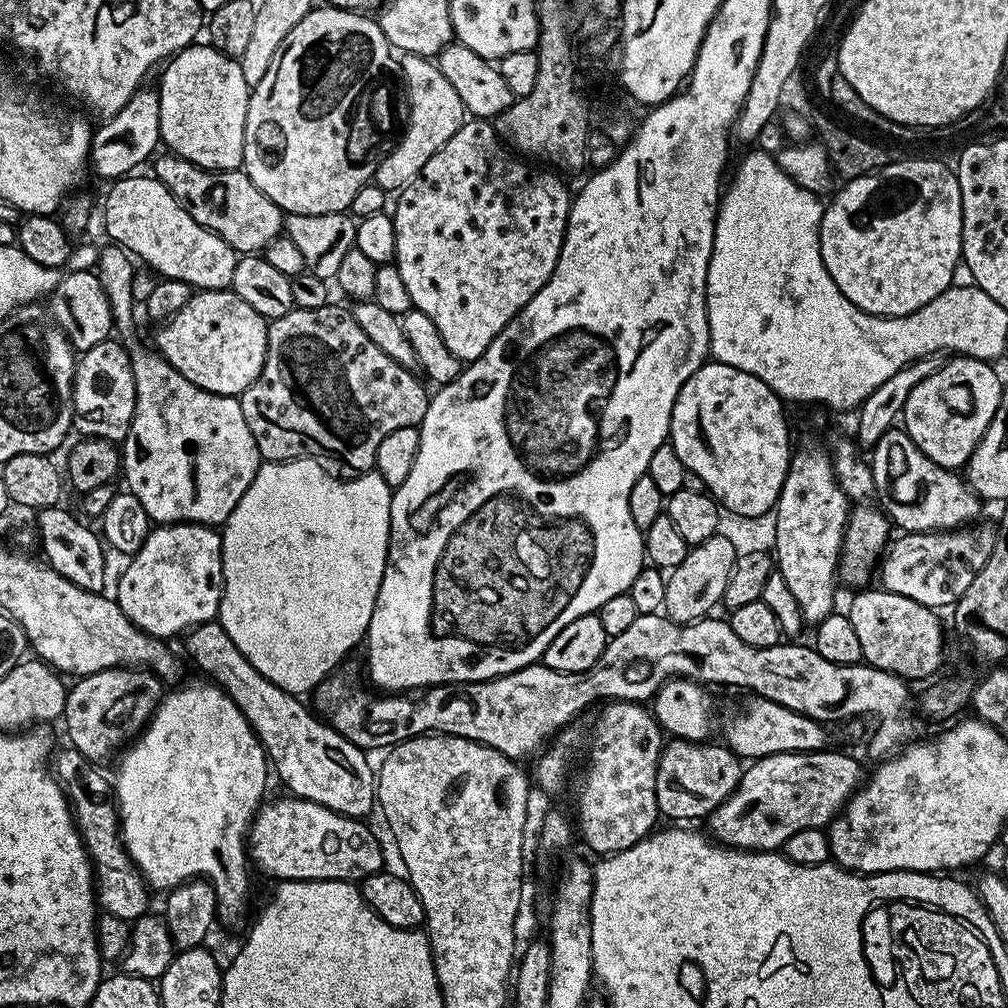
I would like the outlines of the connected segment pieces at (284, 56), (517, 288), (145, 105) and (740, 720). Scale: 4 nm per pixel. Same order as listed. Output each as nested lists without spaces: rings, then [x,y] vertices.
[[[313,7],[312,11],[282,38],[282,46],[270,62],[270,70],[256,88],[251,89],[246,110],[244,131],[244,162],[242,171],[277,204],[281,212],[298,214],[330,214],[348,212],[354,194],[369,183],[367,167],[348,157],[350,117],[356,99],[369,80],[381,75],[389,67],[394,49],[375,19],[360,10]]]
[[[468,118],[454,134],[454,138],[450,138],[450,142],[446,142],[446,146],[442,146],[442,150],[438,150],[438,154],[434,154],[434,158],[430,158],[426,166],[422,166],[420,173],[406,187],[399,189],[395,197],[395,200],[397,198],[396,212],[391,213],[392,233],[396,236],[394,257],[396,269],[410,294],[412,307],[422,310],[426,318],[432,319],[434,326],[438,326],[438,334],[442,334],[442,342],[446,350],[450,350],[450,354],[454,354],[460,361],[477,360],[488,349],[490,342],[498,338],[500,331],[526,307],[530,298],[534,298],[534,294],[538,294],[538,290],[542,290],[542,286],[550,278],[558,262],[558,254],[562,250],[562,242],[568,225],[568,211],[572,209],[573,202],[570,192],[568,196],[567,186],[559,178],[561,179],[555,171],[533,166],[527,159],[509,151],[489,121]]]
[[[148,86],[141,87],[132,95],[130,102],[118,110],[118,114],[107,117],[101,124],[104,125],[97,127],[92,134],[90,168],[93,173],[97,172],[112,182],[129,175],[135,164],[142,163],[148,155],[151,157],[157,151],[156,147],[161,147],[159,91],[152,89],[151,92]]]
[[[748,698],[744,709],[733,714],[732,721],[725,726],[724,732],[728,735],[727,747],[737,756],[759,758],[783,752],[819,752],[827,745],[824,744],[828,740],[824,728],[825,725],[821,721],[812,720],[781,704],[759,698]]]

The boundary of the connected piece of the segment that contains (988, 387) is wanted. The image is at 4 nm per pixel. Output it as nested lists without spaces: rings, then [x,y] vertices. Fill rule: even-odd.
[[[952,358],[948,363],[918,382],[906,398],[902,427],[908,437],[938,466],[960,470],[986,434],[1000,405],[1002,385],[991,363],[971,358]]]

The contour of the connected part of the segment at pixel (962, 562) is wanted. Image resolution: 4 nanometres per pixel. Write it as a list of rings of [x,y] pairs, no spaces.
[[[980,523],[947,532],[909,532],[901,535],[901,540],[893,539],[878,568],[878,580],[880,576],[884,583],[881,584],[883,591],[914,598],[914,602],[933,610],[951,609],[969,589],[970,582],[974,581],[974,576],[986,565],[990,552],[994,549],[997,529],[992,524]]]

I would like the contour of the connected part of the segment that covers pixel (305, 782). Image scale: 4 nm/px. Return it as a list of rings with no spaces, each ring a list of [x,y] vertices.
[[[213,622],[210,624],[199,624],[194,629],[191,629],[187,633],[186,639],[188,639],[188,656],[193,660],[194,663],[197,664],[198,667],[201,668],[202,671],[205,672],[207,679],[211,681],[211,683],[216,684],[223,690],[224,693],[227,694],[229,698],[234,701],[234,703],[238,706],[238,710],[242,710],[242,714],[246,718],[246,722],[253,728],[256,732],[256,737],[260,739],[260,744],[264,748],[264,755],[268,757],[271,767],[274,769],[275,775],[276,772],[280,775],[280,780],[285,784],[286,787],[289,788],[291,795],[293,797],[309,800],[310,802],[318,802],[322,806],[326,806],[330,810],[334,810],[338,814],[342,814],[343,816],[354,816],[357,818],[368,818],[368,815],[371,814],[372,808],[377,807],[378,801],[376,799],[376,782],[374,779],[374,764],[371,764],[368,761],[369,753],[365,751],[363,748],[359,748],[354,742],[350,742],[346,739],[342,734],[338,734],[338,730],[334,730],[332,725],[325,722],[311,707],[308,708],[303,704],[301,697],[299,695],[287,692],[286,690],[282,690],[278,686],[274,686],[274,682],[270,682],[265,678],[262,674],[258,674],[258,670],[254,670],[254,666],[252,663],[248,661],[246,657],[242,654],[242,650],[238,650],[238,646],[234,646],[234,642],[230,638],[230,634],[226,634],[226,630],[221,626],[218,622]]]

